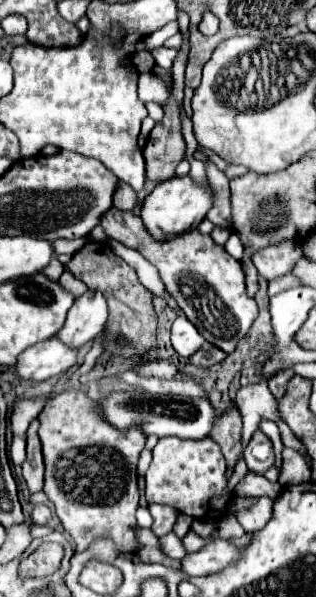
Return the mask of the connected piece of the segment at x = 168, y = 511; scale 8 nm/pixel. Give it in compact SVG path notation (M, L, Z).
M151 504L149 512L153 516L153 526L151 530L157 536L165 536L167 532L171 532L175 520L177 520L177 510L171 506L161 506L161 504Z

